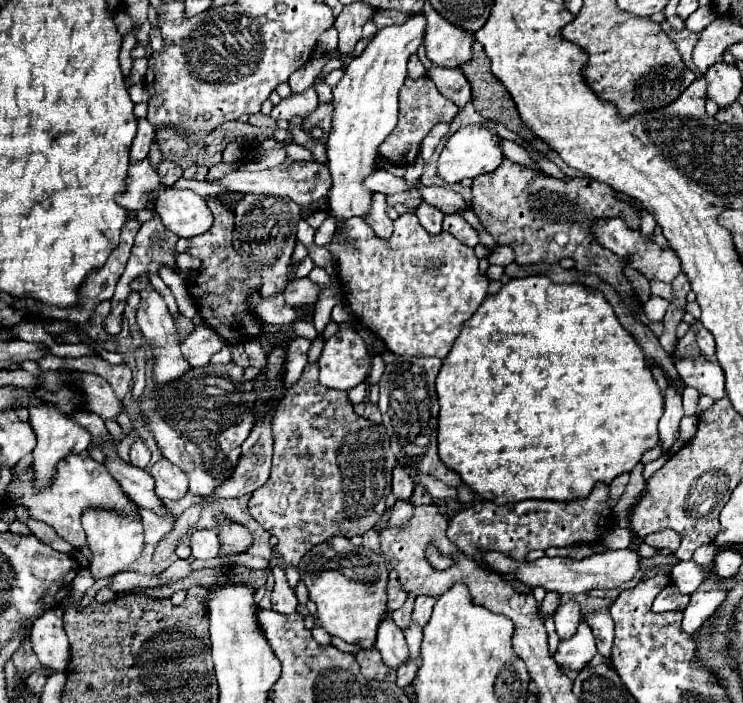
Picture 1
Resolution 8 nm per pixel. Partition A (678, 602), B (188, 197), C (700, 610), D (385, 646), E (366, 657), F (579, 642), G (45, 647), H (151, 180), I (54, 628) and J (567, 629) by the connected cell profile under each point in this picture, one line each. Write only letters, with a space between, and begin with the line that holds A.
A
B
C
D
E
F
G I
H
J

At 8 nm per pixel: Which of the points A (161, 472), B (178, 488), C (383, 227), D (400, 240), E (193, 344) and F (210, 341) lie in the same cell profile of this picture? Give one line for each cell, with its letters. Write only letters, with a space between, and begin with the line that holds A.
A B
C
D
E F

